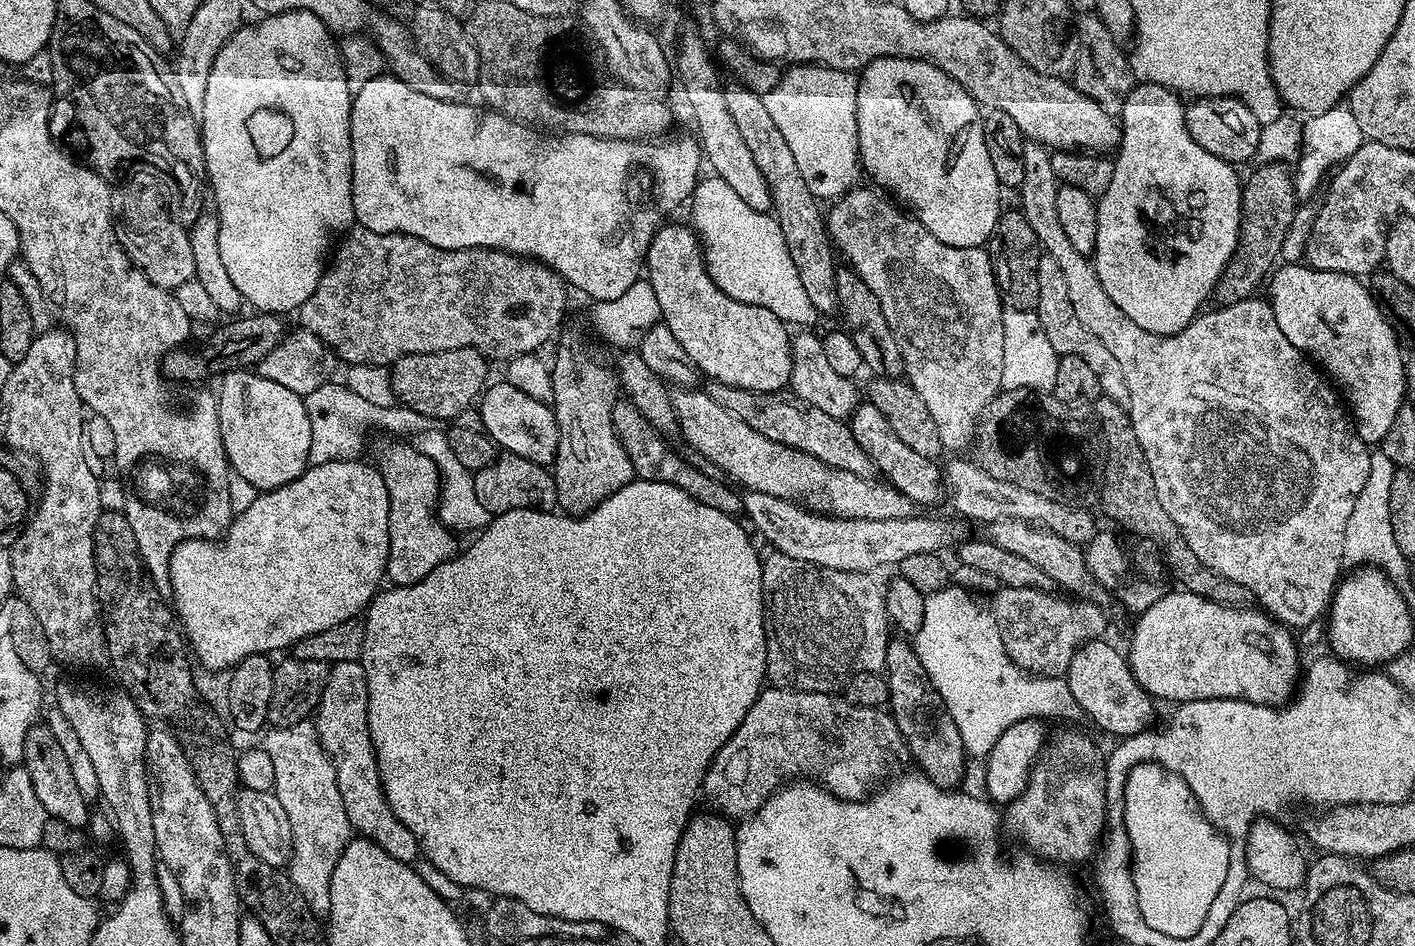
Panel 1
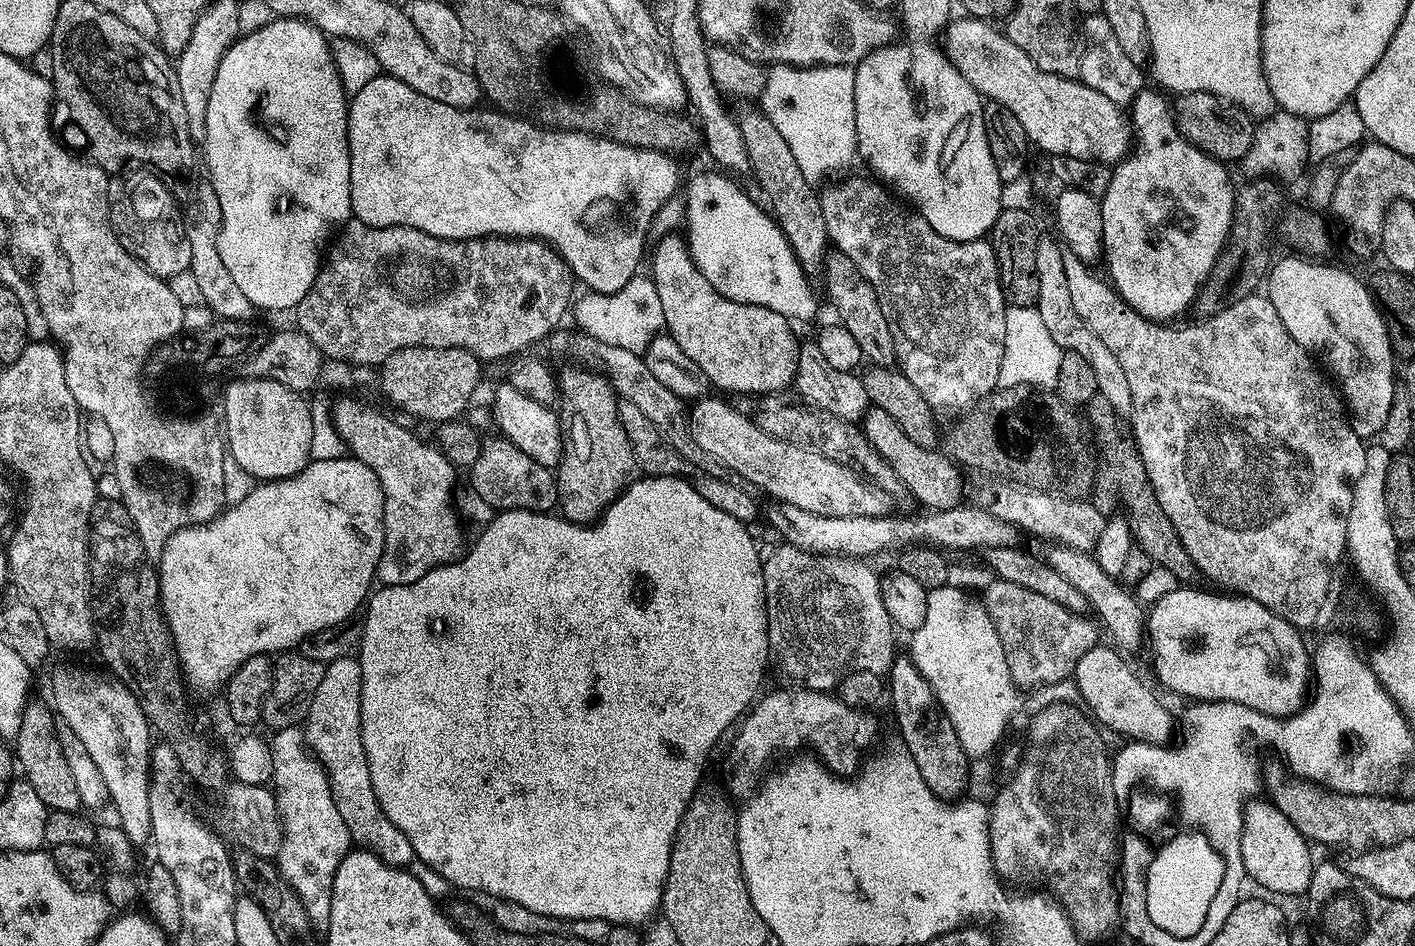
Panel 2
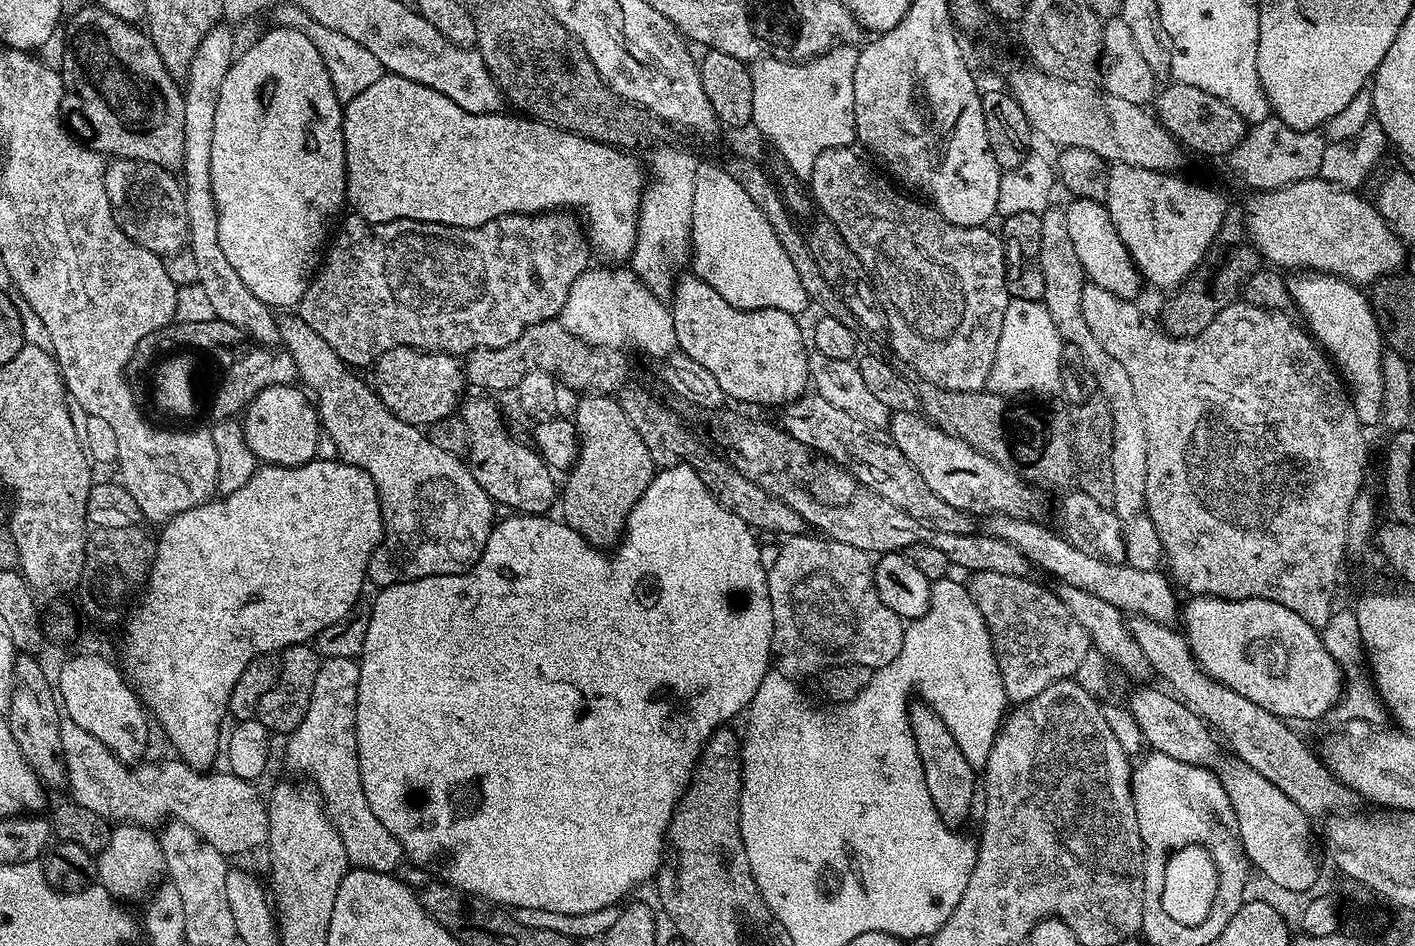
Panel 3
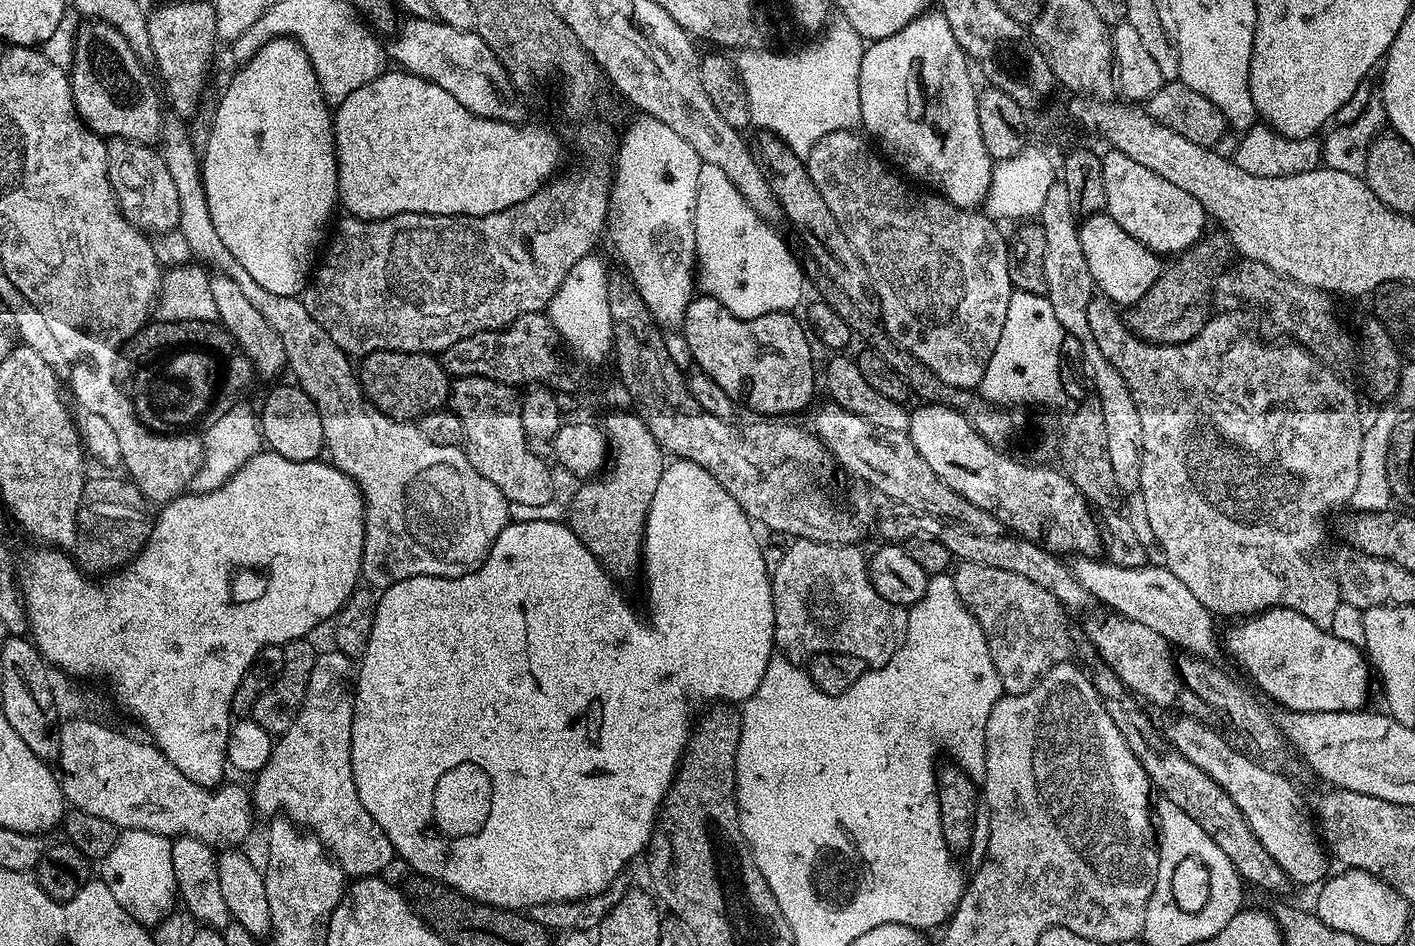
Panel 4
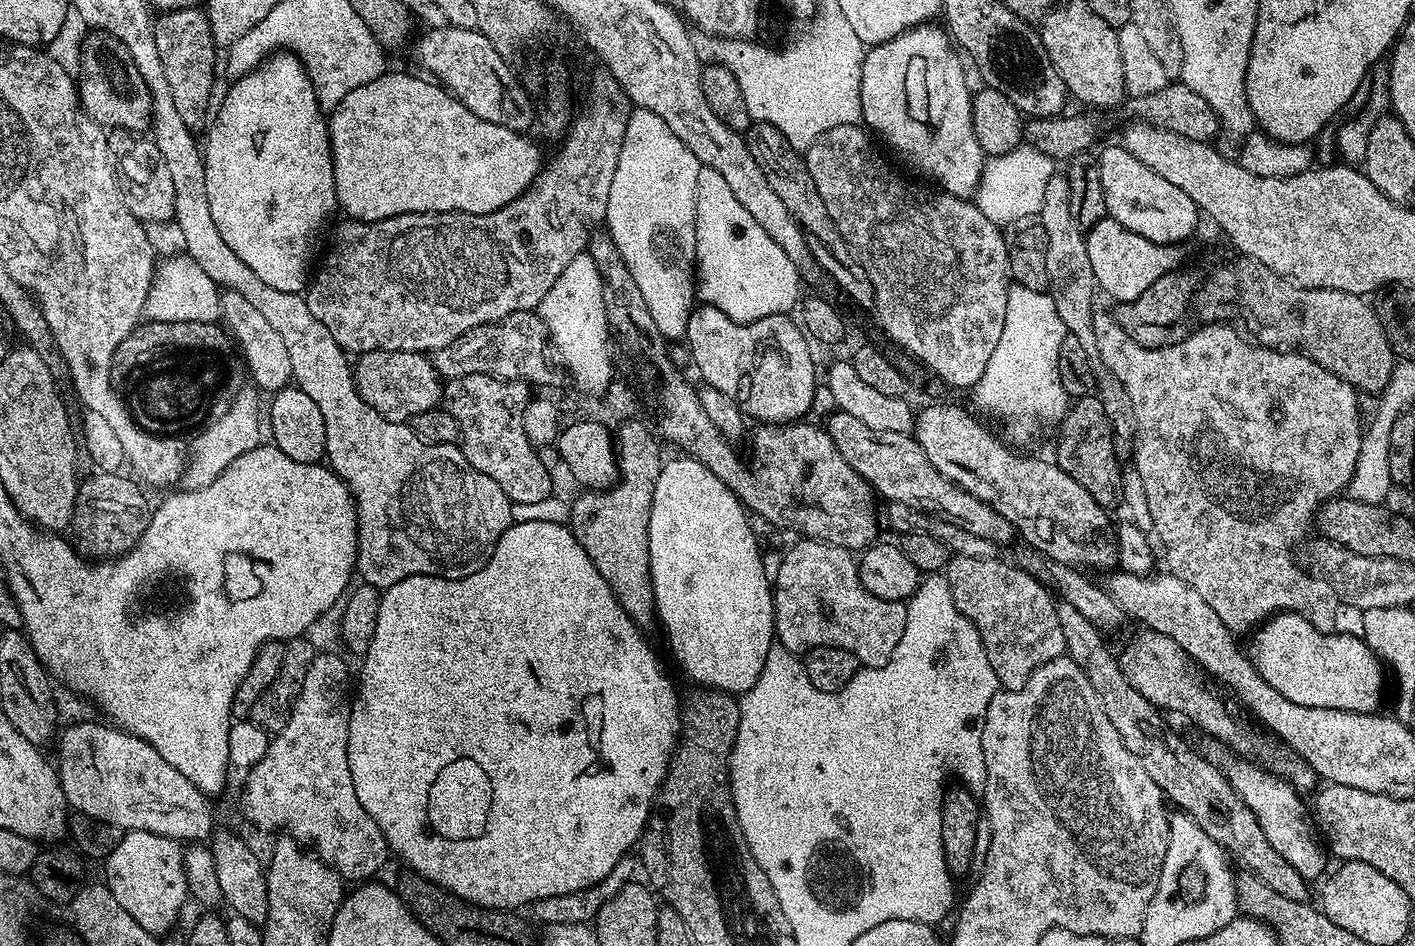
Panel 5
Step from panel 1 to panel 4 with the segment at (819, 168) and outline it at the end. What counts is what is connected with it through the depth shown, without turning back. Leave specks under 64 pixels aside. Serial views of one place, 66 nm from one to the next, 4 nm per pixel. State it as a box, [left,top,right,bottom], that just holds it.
[738,23,866,158]

